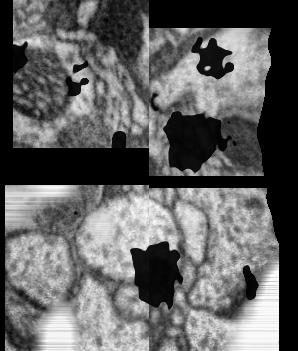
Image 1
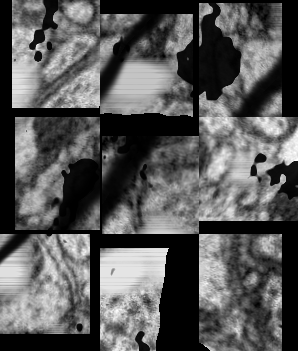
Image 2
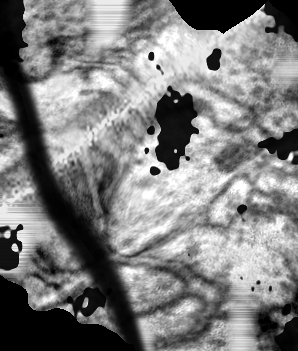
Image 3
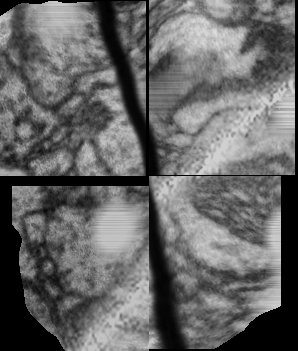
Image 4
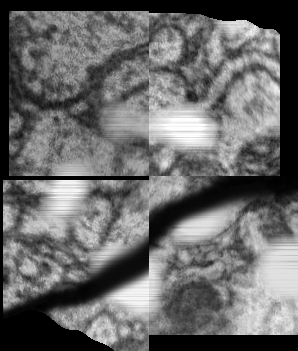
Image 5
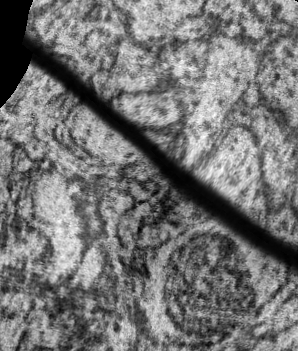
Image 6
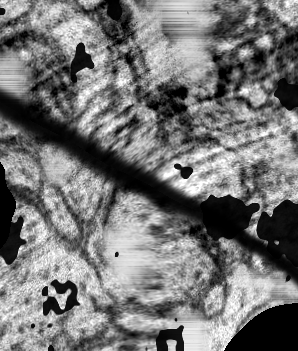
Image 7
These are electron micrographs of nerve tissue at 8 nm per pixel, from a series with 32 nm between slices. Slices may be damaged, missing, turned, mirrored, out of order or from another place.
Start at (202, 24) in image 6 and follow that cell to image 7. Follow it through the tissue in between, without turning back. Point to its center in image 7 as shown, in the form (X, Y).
(214, 301)

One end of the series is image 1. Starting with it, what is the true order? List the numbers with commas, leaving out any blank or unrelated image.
1, 2, 3, 4, 5, 6, 7

